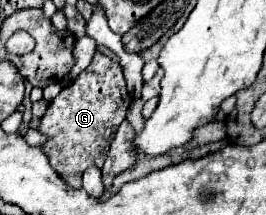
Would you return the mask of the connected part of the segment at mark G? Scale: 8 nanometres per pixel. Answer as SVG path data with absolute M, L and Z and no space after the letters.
M95 52L91 64L77 76L77 80L63 88L61 94L49 102L49 108L39 124L39 132L47 136L47 142L41 146L41 150L49 158L51 168L67 186L75 190L81 188L81 174L85 168L103 166L111 138L123 122L131 100L133 98L125 88L121 66L109 56Z

